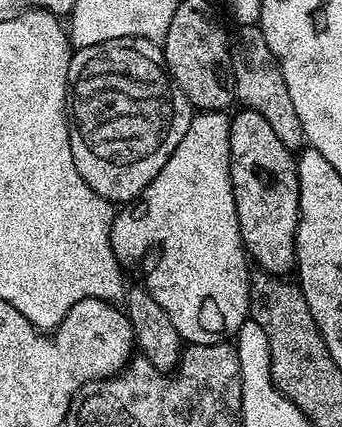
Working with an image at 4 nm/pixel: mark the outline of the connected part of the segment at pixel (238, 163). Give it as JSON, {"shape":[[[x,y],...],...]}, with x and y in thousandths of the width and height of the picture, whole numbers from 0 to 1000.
{"shape":[[[713,253],[696,255],[696,267],[687,265],[670,281],[670,410],[675,412],[675,431],[681,433],[681,457],[687,459],[687,496],[699,515],[699,543],[705,560],[716,574],[719,597],[743,616],[754,614],[760,630],[781,642],[807,642],[833,646],[860,630],[863,607],[868,602],[868,518],[874,515],[874,412],[868,410],[868,372],[860,354],[839,347],[839,337],[827,337],[827,328],[816,328],[816,316],[792,300],[792,290],[781,290],[781,281],[769,272],[757,272],[757,262],[722,258]]]}

